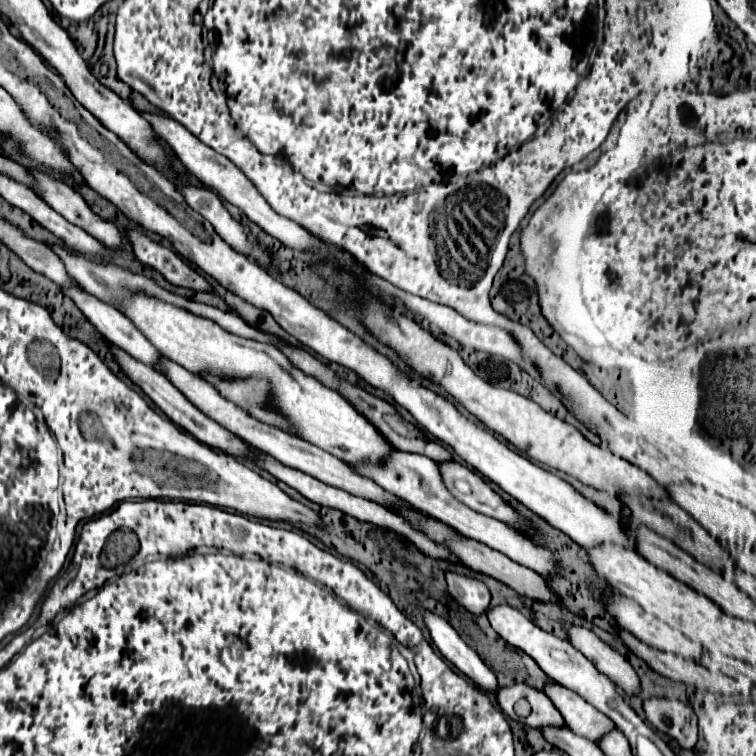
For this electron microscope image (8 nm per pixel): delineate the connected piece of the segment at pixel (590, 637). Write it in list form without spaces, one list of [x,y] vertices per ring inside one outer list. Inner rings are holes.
[[[570,626],[570,642],[576,650],[580,650],[596,668],[604,672],[618,688],[622,688],[630,696],[640,694],[640,680],[630,662],[614,652],[608,644],[604,644],[594,632],[582,626]]]

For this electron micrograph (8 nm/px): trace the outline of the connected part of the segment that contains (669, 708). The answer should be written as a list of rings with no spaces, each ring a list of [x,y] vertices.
[[[652,698],[644,702],[644,712],[654,730],[668,734],[684,750],[694,748],[698,740],[698,724],[696,724],[696,714],[690,706],[678,700]]]

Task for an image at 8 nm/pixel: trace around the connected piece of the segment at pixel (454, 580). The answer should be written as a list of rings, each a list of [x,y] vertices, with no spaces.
[[[448,572],[446,574],[446,582],[448,582],[448,594],[450,598],[464,610],[468,610],[470,614],[484,614],[488,612],[490,606],[490,592],[488,588],[472,578],[472,576],[460,576],[456,572]]]

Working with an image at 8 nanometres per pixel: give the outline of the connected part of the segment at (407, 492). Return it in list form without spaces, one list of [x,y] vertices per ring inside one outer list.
[[[394,450],[392,456],[386,460],[386,464],[378,464],[378,466],[352,466],[358,474],[372,478],[376,484],[380,484],[384,490],[404,498],[406,502],[410,502],[414,508],[424,510],[430,516],[436,516],[436,520],[444,520],[444,524],[456,528],[460,534],[464,536],[472,536],[474,540],[480,540],[484,544],[488,544],[490,548],[496,548],[500,552],[504,552],[510,560],[516,560],[518,564],[524,564],[526,568],[532,568],[534,572],[538,572],[544,578],[558,578],[562,574],[562,566],[560,562],[552,556],[552,552],[544,546],[538,546],[534,540],[530,540],[528,536],[520,534],[518,530],[510,528],[508,524],[494,520],[490,516],[478,514],[476,510],[468,508],[466,504],[460,504],[460,500],[456,500],[446,488],[444,482],[440,480],[440,468],[434,460],[430,460],[428,456],[422,454],[410,454],[410,452],[400,452]]]

